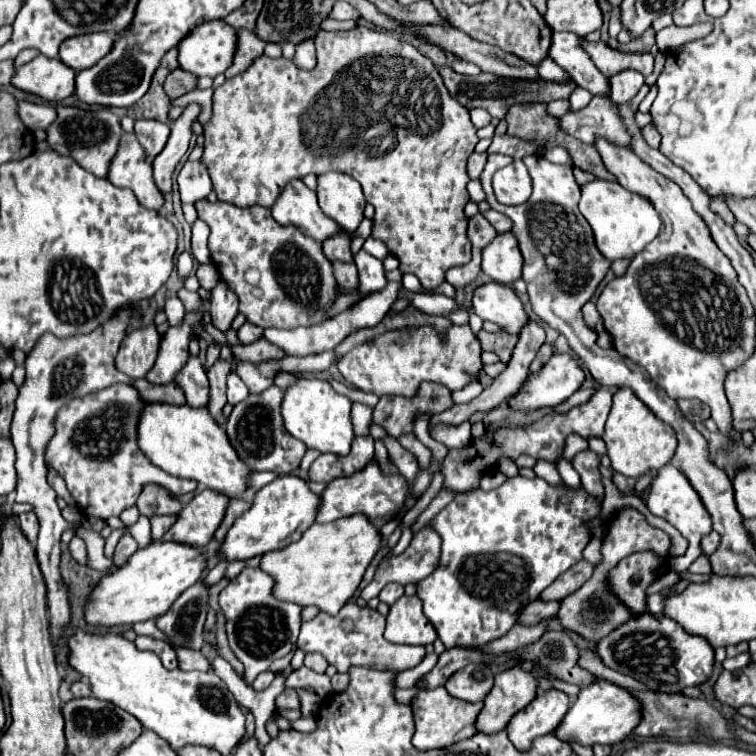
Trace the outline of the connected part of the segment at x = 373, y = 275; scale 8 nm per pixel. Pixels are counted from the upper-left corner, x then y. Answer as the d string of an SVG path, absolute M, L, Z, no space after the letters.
M360 251L358 255L354 255L354 263L360 273L360 287L358 289L362 291L362 295L366 295L370 291L378 291L388 285L386 269L380 259L368 255L366 251Z

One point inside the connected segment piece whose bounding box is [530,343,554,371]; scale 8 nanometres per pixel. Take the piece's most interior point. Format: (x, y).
(546, 351)

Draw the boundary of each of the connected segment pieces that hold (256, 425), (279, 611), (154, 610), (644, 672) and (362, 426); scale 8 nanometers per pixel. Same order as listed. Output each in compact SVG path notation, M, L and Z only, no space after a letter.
M272 385L270 389L258 395L254 393L248 395L248 399L244 399L240 405L234 407L228 419L226 433L236 453L240 453L240 459L248 467L252 467L252 471L274 471L278 475L288 475L298 469L300 459L306 453L306 445L294 439L292 435L288 435L288 431L284 429L284 421L280 413L282 399L284 399L284 391L278 385Z
M242 569L242 573L232 579L220 593L220 607L226 617L226 631L230 649L244 663L246 683L250 685L258 673L268 669L274 659L288 655L300 631L300 611L296 603L284 603L272 597L272 579L264 571Z
M150 543L138 549L122 567L114 573L106 573L94 591L88 595L84 607L84 619L90 627L110 629L114 625L134 625L138 621L158 619L172 603L194 585L204 569L206 561L200 549L192 549L180 543Z
M650 613L632 615L626 623L602 637L596 651L606 667L634 677L648 689L666 693L680 693L684 687L704 683L712 675L714 667L714 649L708 645L708 641L686 633L670 619L658 621L658 617Z
M352 403L352 423L354 423L354 433L358 437L368 437L370 427L372 427L372 407L362 405L362 403Z

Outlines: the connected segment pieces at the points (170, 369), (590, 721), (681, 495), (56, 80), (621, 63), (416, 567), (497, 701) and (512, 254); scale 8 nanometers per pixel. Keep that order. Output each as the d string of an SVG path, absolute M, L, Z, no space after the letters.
M202 299L202 306L198 311L187 312L186 321L180 327L170 327L160 341L158 359L148 373L148 381L164 385L174 379L174 375L184 367L184 361L188 359L189 337L193 334L193 325L201 320L207 310L207 301Z
M602 679L598 683L582 687L578 699L572 703L562 723L554 729L554 737L566 743L578 743L590 747L596 743L612 745L630 735L632 729L638 725L638 721L640 721L640 705L636 703L636 699L622 687Z
M666 465L664 469L658 471L658 475L654 477L652 485L650 485L650 493L646 497L646 507L650 513L654 513L656 517L666 519L668 523L672 523L686 539L688 539L688 549L682 557L674 557L668 561L668 565L672 567L672 571L680 573L684 569L688 569L692 565L692 561L700 555L700 537L708 535L712 531L712 521L710 515L706 511L706 507L702 505L698 493L692 489L692 485L688 483L688 479L684 475L680 475L678 469L674 469L672 465Z
M38 55L16 71L12 85L44 101L62 101L74 93L74 69L66 67L60 59Z
M580 39L580 45L604 75L614 75L622 69L638 69L642 75L652 73L652 67L654 67L652 53L624 53L624 51L612 49L602 39L596 43Z
M430 525L422 527L404 553L392 555L378 565L372 583L362 589L360 597L364 601L378 597L388 583L408 585L426 579L440 563L440 547L442 539L436 529Z
M520 667L498 673L492 691L484 699L484 707L474 721L476 731L490 735L506 729L512 715L536 697L536 685L536 679Z
M510 231L482 249L482 271L504 285L512 285L522 277L522 253L518 239Z

